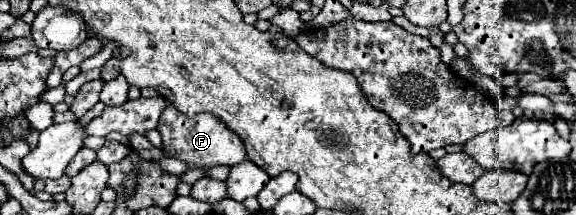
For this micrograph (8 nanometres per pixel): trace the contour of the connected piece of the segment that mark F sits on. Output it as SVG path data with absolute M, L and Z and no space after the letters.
M173 105L163 111L159 133L163 137L163 149L167 149L173 157L183 159L189 167L215 167L215 165L237 165L245 159L245 145L237 137L235 131L227 129L227 125L211 113L199 113L195 117L187 117L179 113Z

